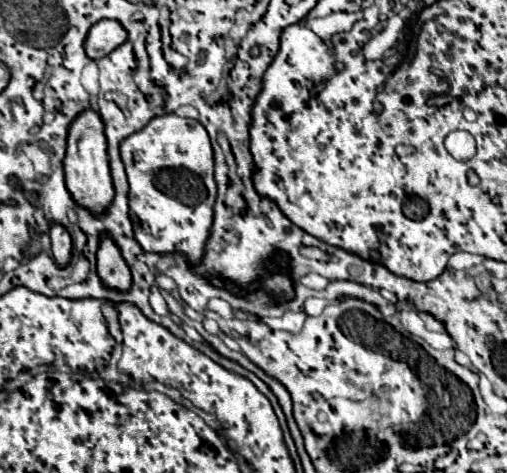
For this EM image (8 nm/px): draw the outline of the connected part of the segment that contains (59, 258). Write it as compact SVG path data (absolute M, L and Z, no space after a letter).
M53 223L51 229L49 229L49 237L51 237L51 245L53 245L51 251L53 251L53 257L55 257L57 265L65 267L71 261L71 249L73 249L69 231L63 225Z

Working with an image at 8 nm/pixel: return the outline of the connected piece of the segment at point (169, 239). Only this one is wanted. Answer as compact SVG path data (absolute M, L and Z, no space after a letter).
M175 113L161 115L149 121L141 131L129 135L121 143L121 159L129 179L129 211L135 217L135 239L151 253L185 253L189 263L197 263L203 255L205 241L213 223L213 203L217 185L213 179L213 149L205 127Z

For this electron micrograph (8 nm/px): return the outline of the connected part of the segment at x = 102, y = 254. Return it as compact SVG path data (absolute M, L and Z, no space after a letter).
M111 235L101 237L101 245L97 249L97 273L107 287L115 289L131 287L131 271L123 261L121 251L111 239Z

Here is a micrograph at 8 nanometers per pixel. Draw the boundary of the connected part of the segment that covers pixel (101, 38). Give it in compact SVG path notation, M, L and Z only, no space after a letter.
M103 19L91 27L87 37L89 37L85 41L87 55L91 59L99 59L109 55L119 45L123 45L123 41L127 41L127 31L123 29L123 25L119 25L119 21Z

